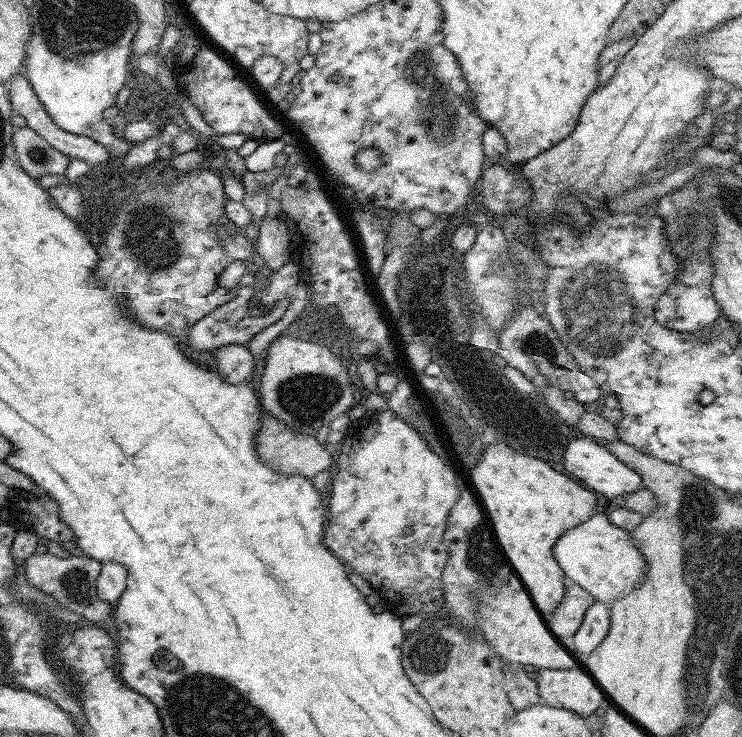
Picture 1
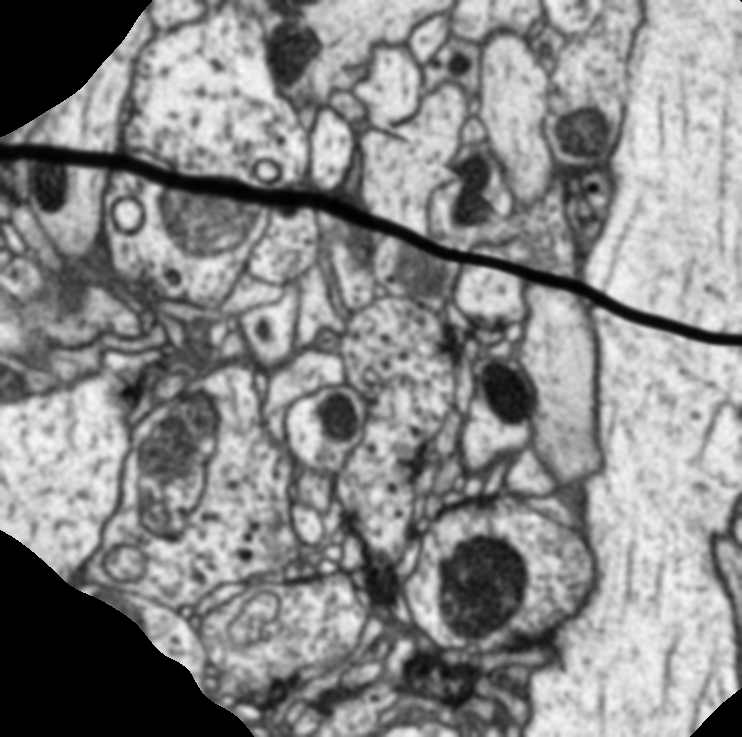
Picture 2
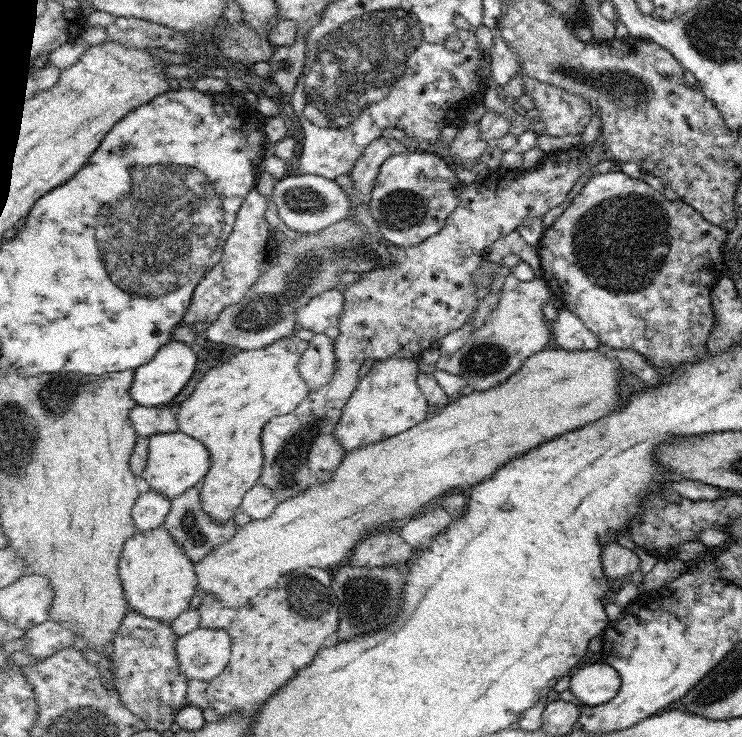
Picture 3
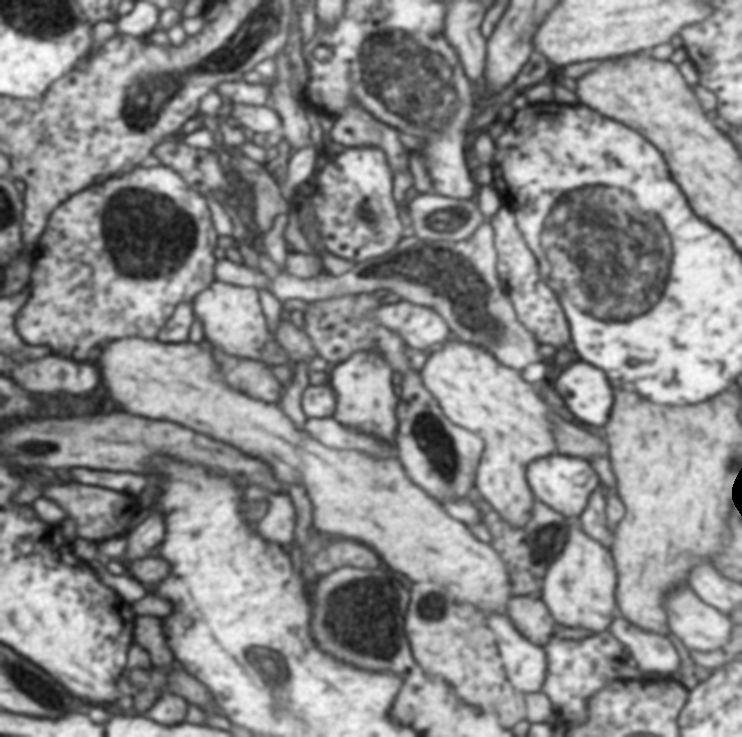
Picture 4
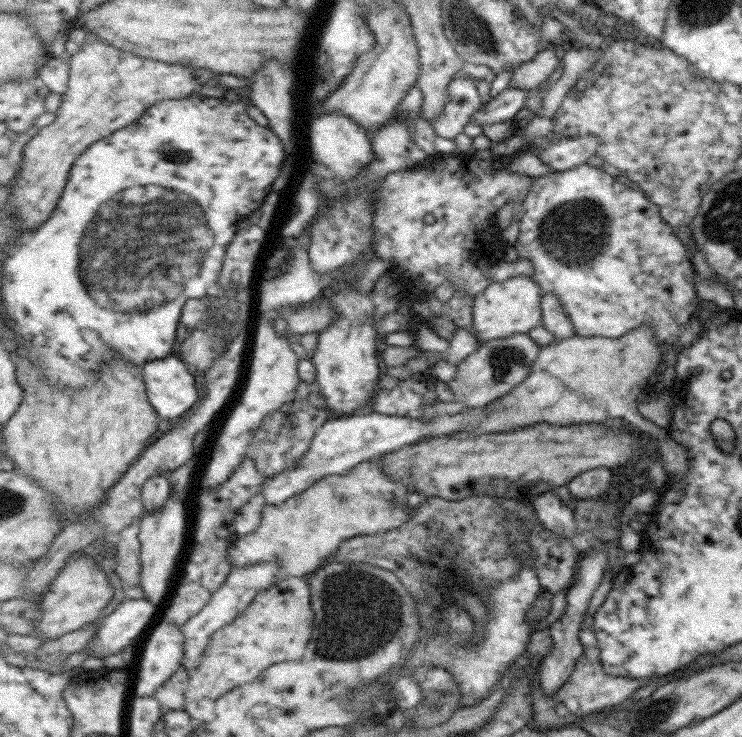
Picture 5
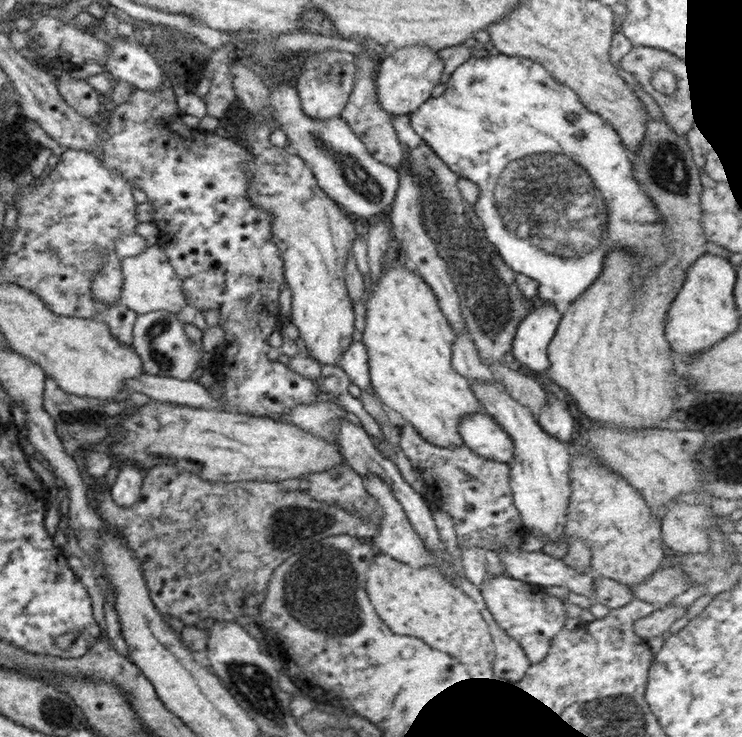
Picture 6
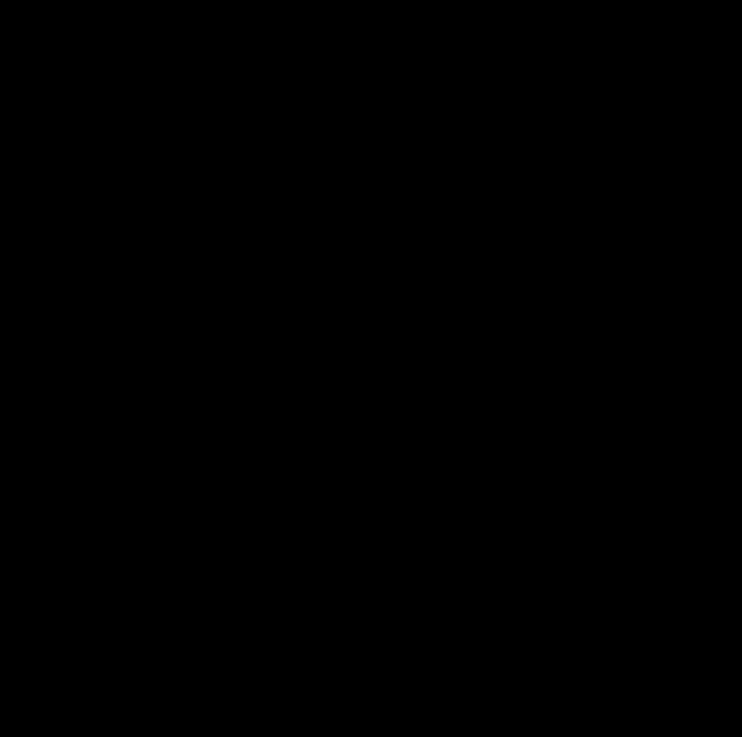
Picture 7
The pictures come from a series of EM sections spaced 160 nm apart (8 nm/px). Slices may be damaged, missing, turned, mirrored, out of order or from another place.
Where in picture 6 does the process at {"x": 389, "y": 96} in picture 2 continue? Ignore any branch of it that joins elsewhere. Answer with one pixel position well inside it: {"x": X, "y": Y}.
{"x": 481, "y": 433}

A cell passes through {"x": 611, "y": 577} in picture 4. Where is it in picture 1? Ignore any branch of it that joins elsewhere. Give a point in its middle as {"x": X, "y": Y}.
{"x": 585, "y": 690}

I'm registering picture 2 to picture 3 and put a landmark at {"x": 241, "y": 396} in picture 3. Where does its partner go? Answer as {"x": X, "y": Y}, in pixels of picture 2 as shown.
{"x": 389, "y": 213}

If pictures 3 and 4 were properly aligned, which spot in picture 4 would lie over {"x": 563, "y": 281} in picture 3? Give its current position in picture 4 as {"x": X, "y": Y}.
{"x": 201, "y": 280}

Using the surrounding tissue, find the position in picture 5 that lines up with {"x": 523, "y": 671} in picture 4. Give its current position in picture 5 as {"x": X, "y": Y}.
{"x": 183, "y": 665}

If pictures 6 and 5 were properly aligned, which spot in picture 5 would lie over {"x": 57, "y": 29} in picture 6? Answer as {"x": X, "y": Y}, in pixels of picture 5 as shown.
{"x": 609, "y": 42}

